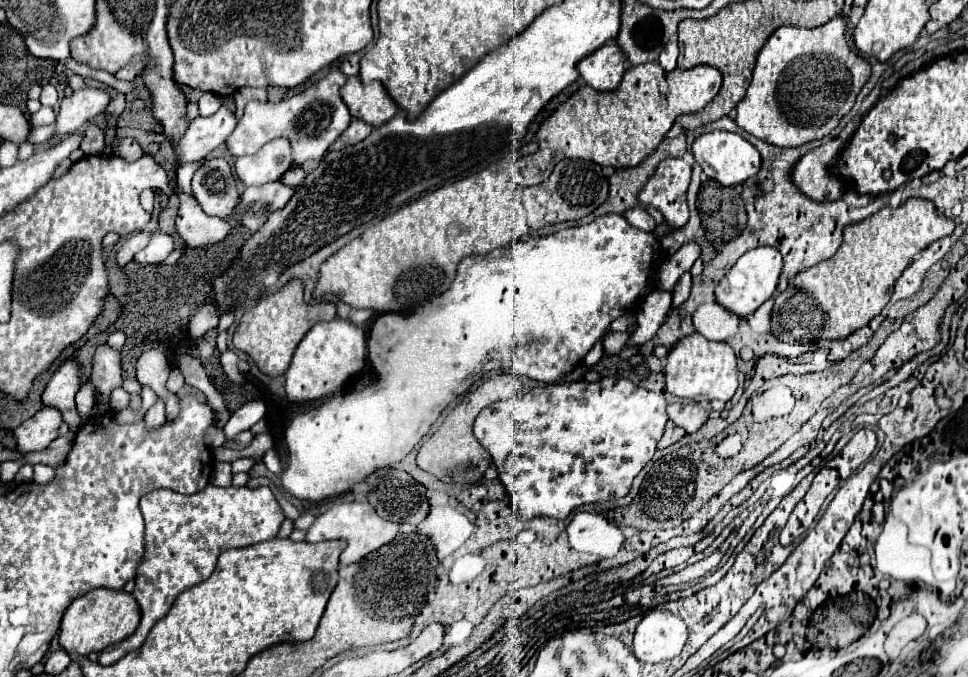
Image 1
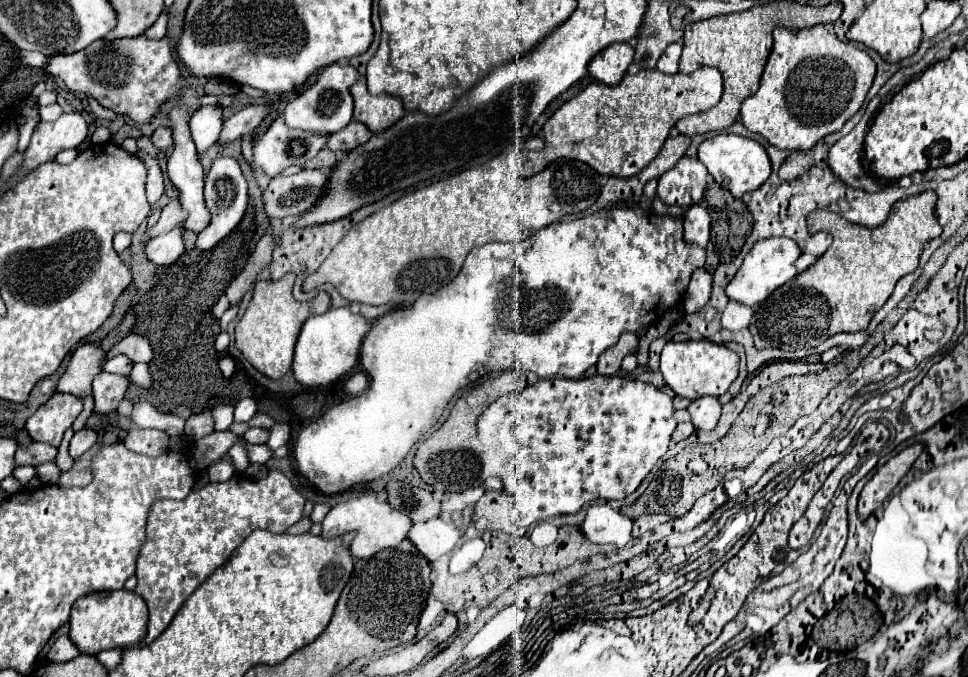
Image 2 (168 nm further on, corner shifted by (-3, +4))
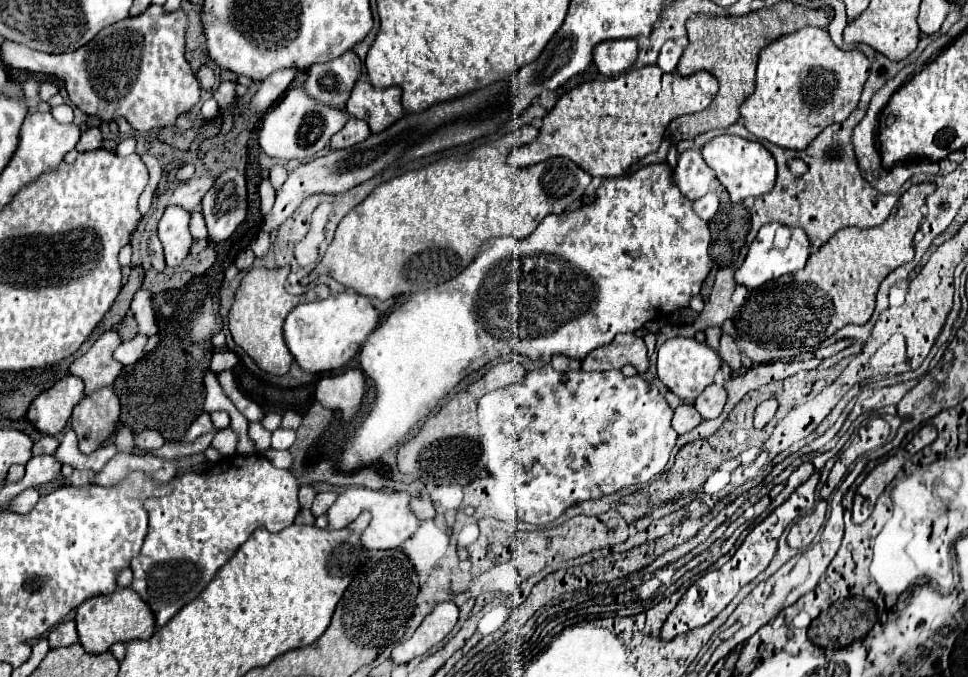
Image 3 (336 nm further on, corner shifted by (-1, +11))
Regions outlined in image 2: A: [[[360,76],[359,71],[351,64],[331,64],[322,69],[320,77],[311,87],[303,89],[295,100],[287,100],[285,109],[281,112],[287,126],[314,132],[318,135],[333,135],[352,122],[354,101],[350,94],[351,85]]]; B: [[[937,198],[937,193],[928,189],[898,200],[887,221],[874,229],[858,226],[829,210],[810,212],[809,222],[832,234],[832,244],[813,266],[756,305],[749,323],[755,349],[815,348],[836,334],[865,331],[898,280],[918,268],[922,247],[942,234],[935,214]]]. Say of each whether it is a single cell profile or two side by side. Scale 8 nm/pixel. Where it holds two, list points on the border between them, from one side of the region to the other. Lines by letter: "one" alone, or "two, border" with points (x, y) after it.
A: one
B: one

